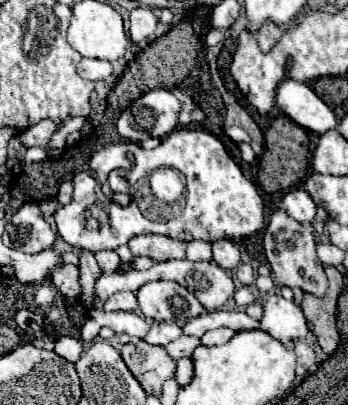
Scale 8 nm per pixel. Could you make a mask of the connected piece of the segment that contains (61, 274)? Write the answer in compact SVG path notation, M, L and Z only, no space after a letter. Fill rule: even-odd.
M73 264L67 266L59 266L53 274L51 274L51 282L67 296L67 298L79 298L83 292L81 280L79 280L79 268Z

